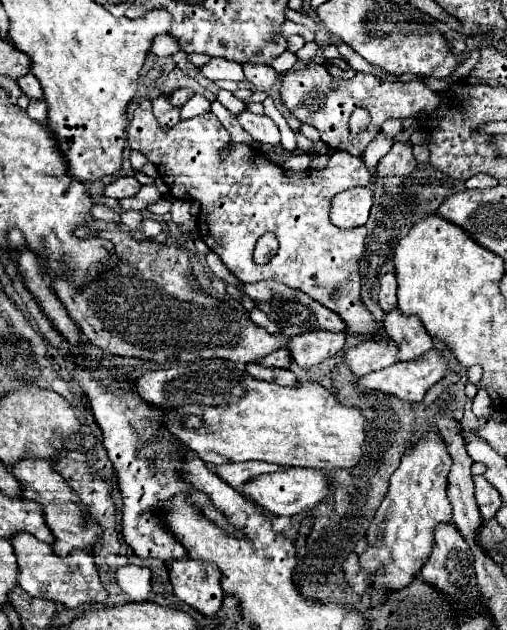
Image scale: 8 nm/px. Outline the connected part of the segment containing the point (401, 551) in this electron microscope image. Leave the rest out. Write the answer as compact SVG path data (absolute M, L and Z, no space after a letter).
M425 433L417 445L409 447L399 469L391 475L389 493L381 501L365 535L367 551L359 555L359 567L371 575L371 587L367 591L371 607L381 605L389 591L399 591L417 577L431 555L435 527L453 519L453 509L447 501L449 469L451 457L443 439L435 433Z

